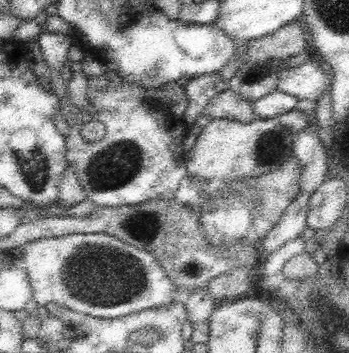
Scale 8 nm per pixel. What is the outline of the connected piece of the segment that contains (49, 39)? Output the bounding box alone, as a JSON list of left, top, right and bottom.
[37,31,74,74]

